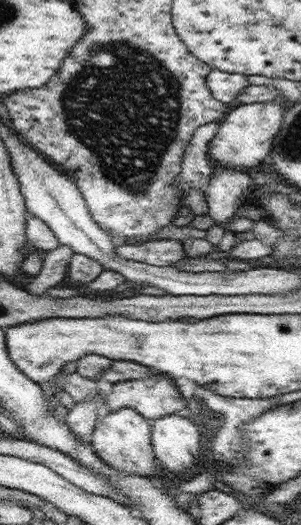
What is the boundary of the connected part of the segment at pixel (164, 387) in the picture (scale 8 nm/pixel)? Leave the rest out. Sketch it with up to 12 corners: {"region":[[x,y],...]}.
{"region":[[159,372],[114,383],[105,411],[132,407],[152,422],[184,409],[175,379]]}

